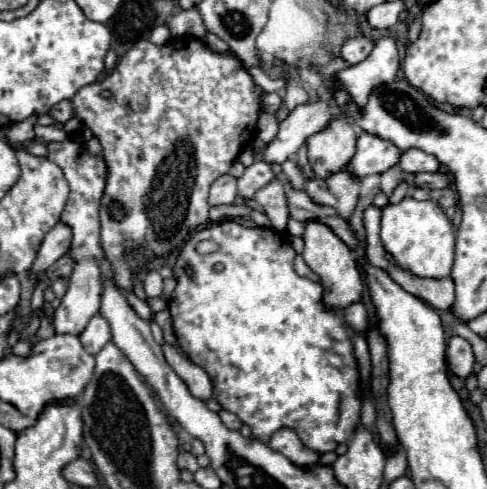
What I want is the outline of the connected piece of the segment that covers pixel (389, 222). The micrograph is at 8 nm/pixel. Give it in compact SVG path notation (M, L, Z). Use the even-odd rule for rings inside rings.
M403 198L399 204L387 204L381 208L381 242L385 250L395 258L397 266L425 278L445 278L451 274L453 260L455 260L455 228L451 220L445 216L445 212L433 202L433 200L415 200L415 198Z

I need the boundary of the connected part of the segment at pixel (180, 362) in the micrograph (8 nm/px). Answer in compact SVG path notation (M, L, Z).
M163 344L163 354L167 364L177 372L177 376L187 384L189 392L199 398L199 400L209 400L213 396L213 382L209 378L209 374L193 364L187 356L179 354L179 350L173 344Z

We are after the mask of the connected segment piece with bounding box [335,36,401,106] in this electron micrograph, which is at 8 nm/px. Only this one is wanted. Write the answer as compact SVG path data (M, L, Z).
M383 36L363 62L337 72L335 78L355 98L357 106L365 106L367 94L371 94L375 86L391 82L397 76L399 64L401 58L397 42L389 36Z

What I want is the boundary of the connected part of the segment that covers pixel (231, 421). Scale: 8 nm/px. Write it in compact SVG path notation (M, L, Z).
M221 410L221 412L219 412L219 416L221 416L223 424L225 424L229 430L241 430L243 422L241 422L235 414L231 414L231 412L227 412L227 410Z

